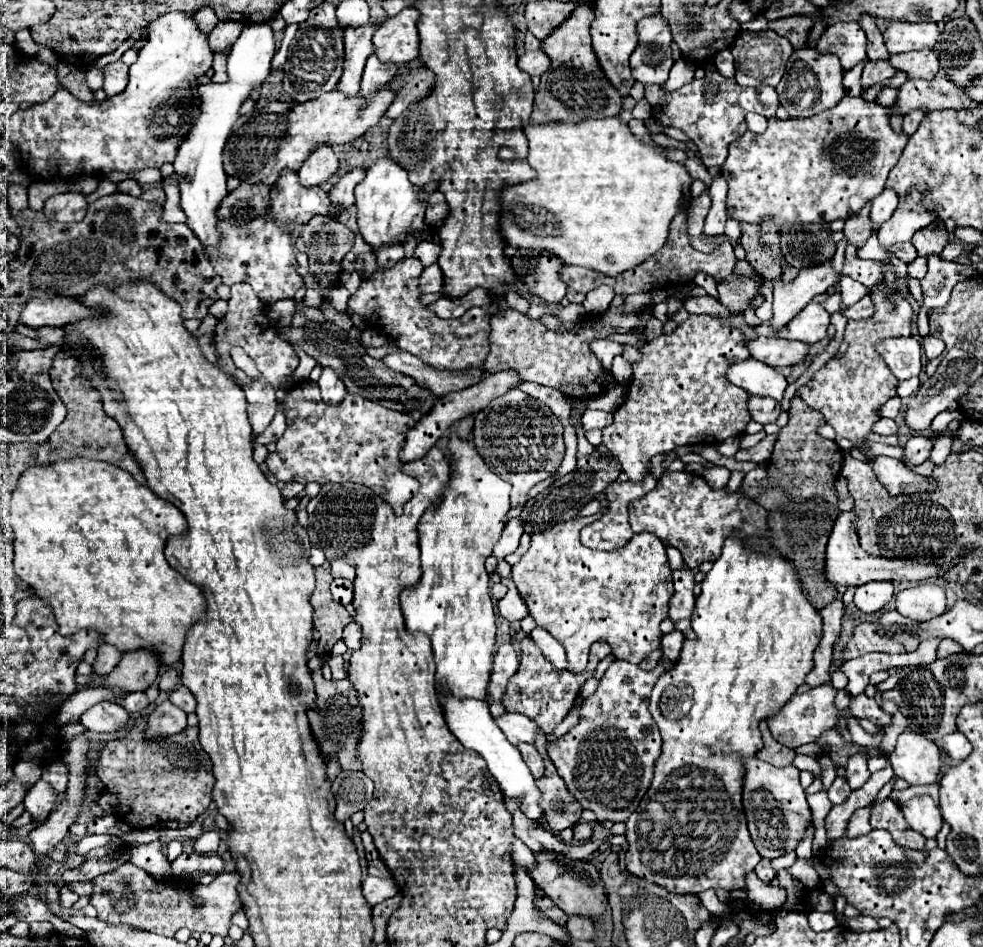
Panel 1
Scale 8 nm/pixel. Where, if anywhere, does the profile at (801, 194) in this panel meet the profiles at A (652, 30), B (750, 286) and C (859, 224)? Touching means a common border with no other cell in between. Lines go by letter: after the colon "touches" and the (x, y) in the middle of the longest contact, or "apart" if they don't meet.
A: apart
B: apart
C: touches (858, 211)

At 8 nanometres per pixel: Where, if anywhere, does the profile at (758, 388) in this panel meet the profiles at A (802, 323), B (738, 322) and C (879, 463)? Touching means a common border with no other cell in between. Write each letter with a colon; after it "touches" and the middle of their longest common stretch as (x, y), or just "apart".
A: apart
B: apart
C: apart

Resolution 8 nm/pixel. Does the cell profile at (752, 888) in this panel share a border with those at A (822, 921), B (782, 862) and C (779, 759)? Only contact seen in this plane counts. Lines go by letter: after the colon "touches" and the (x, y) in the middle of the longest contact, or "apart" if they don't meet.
A: apart
B: apart
C: apart

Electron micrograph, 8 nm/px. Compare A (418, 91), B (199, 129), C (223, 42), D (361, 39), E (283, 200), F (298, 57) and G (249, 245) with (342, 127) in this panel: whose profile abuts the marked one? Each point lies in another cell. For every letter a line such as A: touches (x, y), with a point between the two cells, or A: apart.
A: touches (392, 102)
B: touches (223, 154)
C: apart
D: touches (345, 92)
E: touches (280, 171)
F: touches (314, 98)
G: touches (257, 183)

